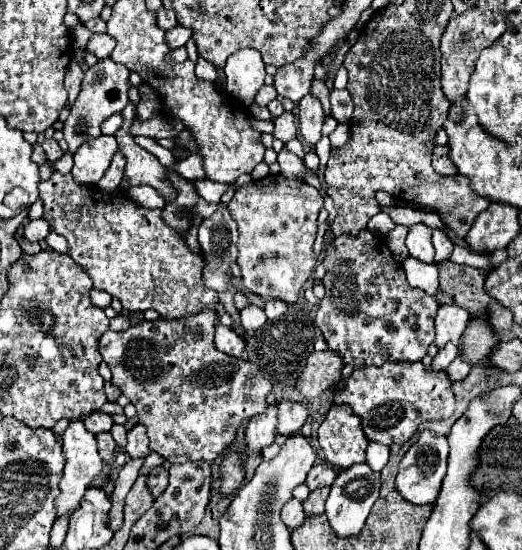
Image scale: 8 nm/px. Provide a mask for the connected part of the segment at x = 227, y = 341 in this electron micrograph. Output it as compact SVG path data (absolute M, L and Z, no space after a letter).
M216 325L216 339L214 339L214 347L226 355L232 355L232 357L240 357L246 343L230 329L230 327L222 327L222 325Z

